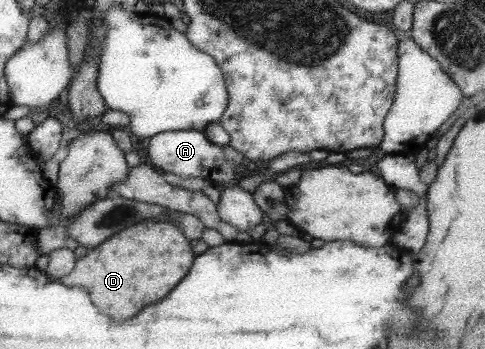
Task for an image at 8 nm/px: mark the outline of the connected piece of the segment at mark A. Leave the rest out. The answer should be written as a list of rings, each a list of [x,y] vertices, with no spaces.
[[[178,130],[165,131],[148,141],[148,159],[155,169],[172,173],[176,177],[202,177],[216,185],[223,185],[234,177],[234,167],[242,161],[242,155],[228,145],[220,147],[210,143],[203,131]]]

